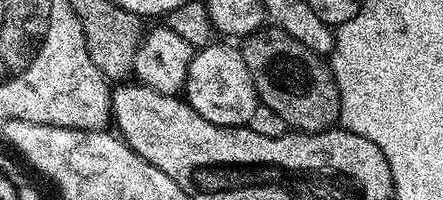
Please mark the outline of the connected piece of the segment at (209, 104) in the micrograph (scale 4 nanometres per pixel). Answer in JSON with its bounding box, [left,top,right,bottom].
[183,43,258,126]

